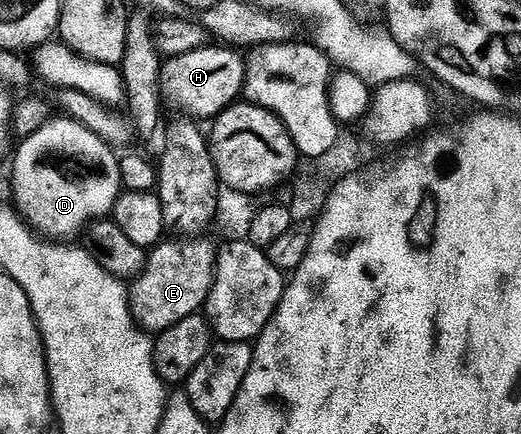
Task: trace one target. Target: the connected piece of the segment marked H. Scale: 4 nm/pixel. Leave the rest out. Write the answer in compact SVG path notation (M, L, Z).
M199 47L181 57L165 60L162 65L162 81L172 92L172 97L186 110L194 113L195 118L208 117L214 119L223 109L237 104L241 100L246 78L246 61L239 57L232 47L216 47L206 49Z

